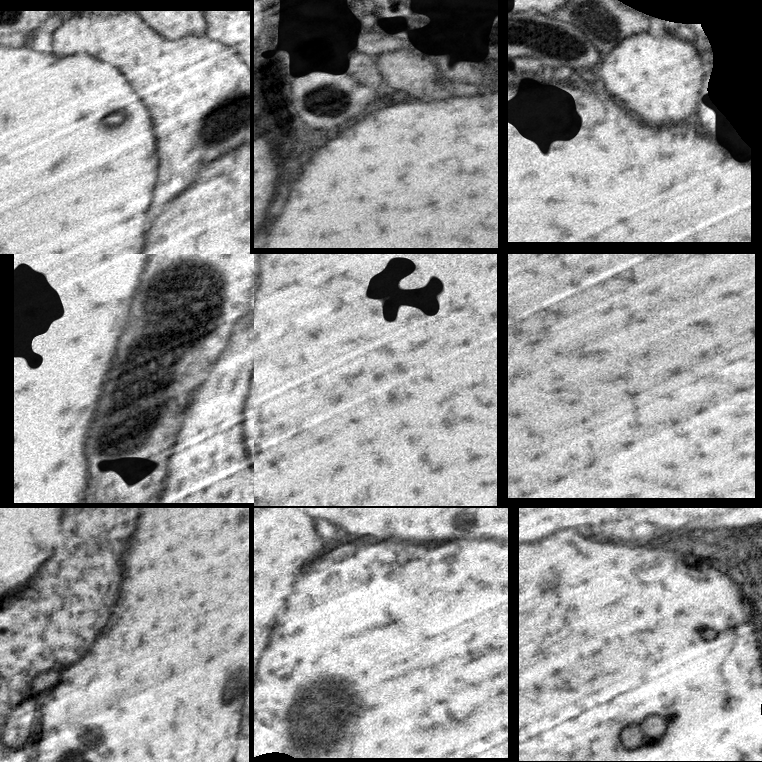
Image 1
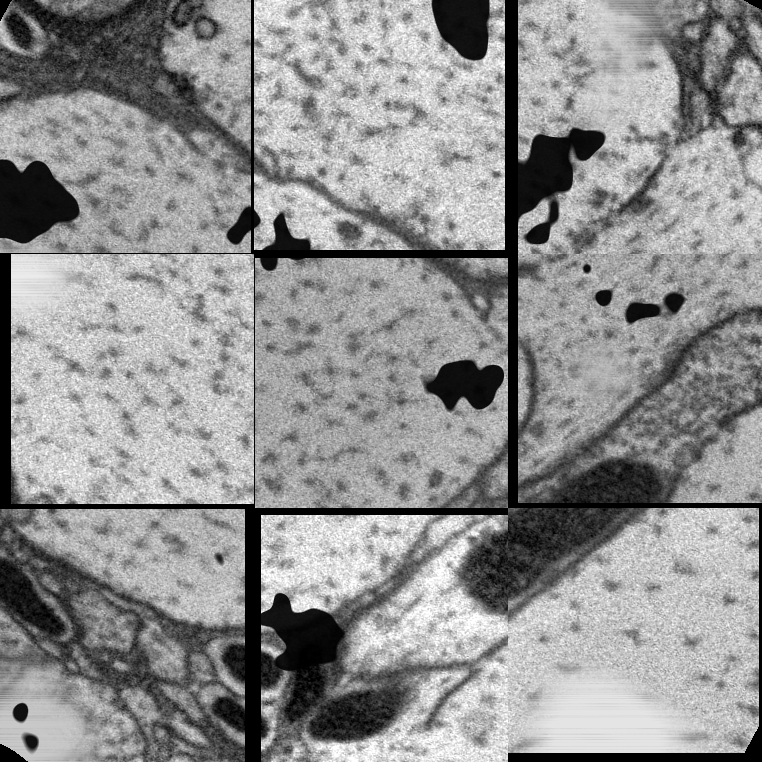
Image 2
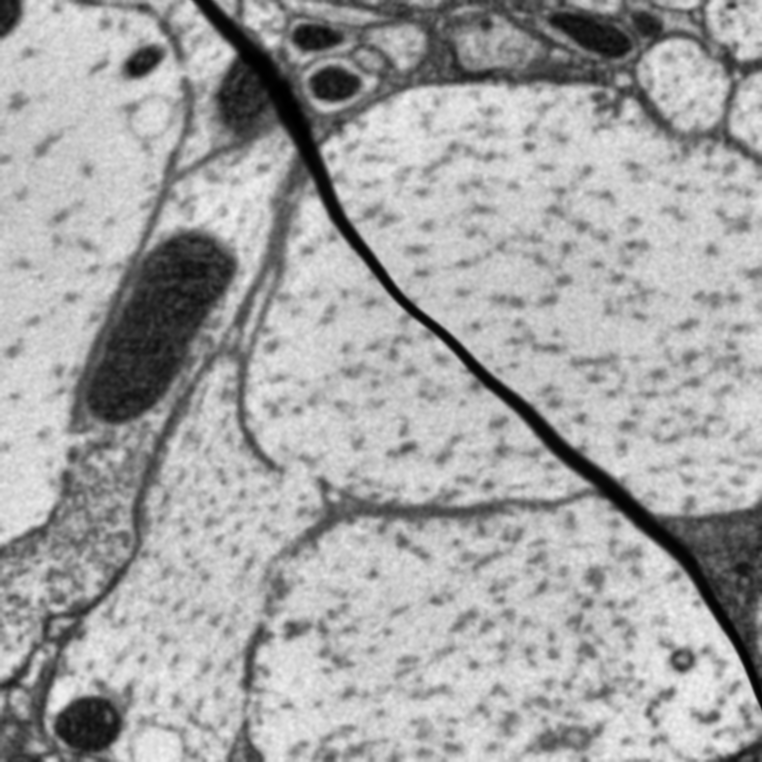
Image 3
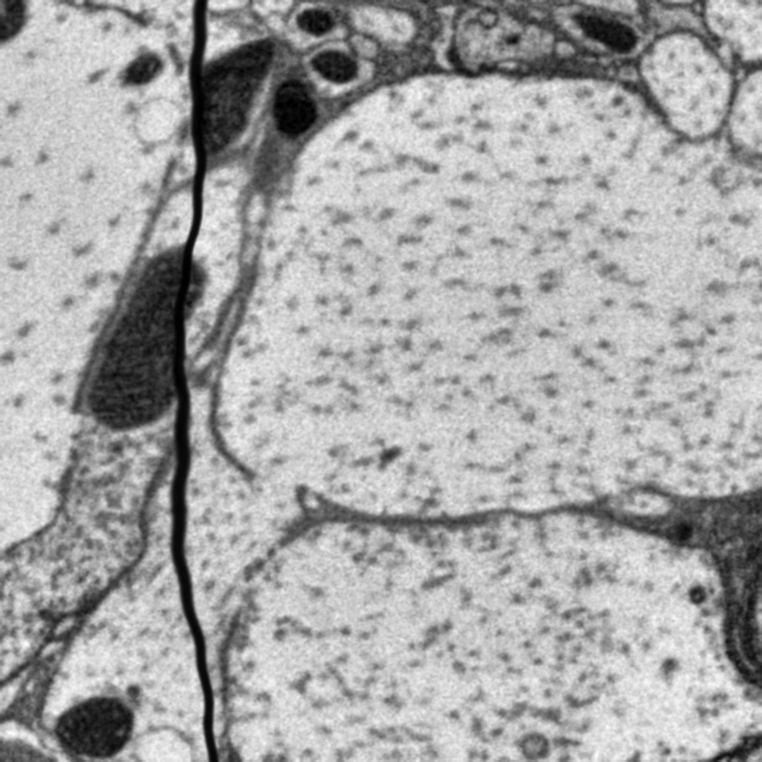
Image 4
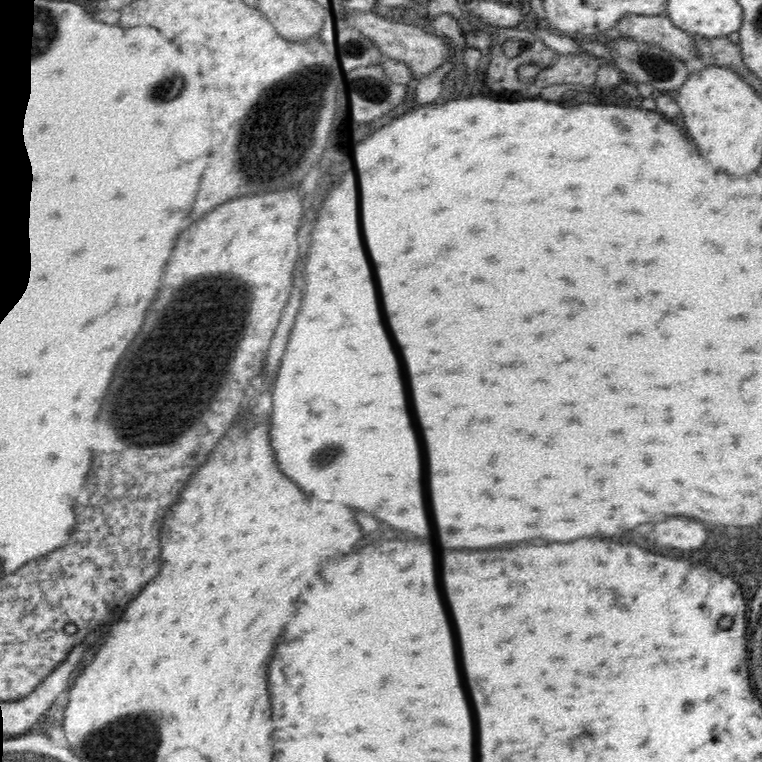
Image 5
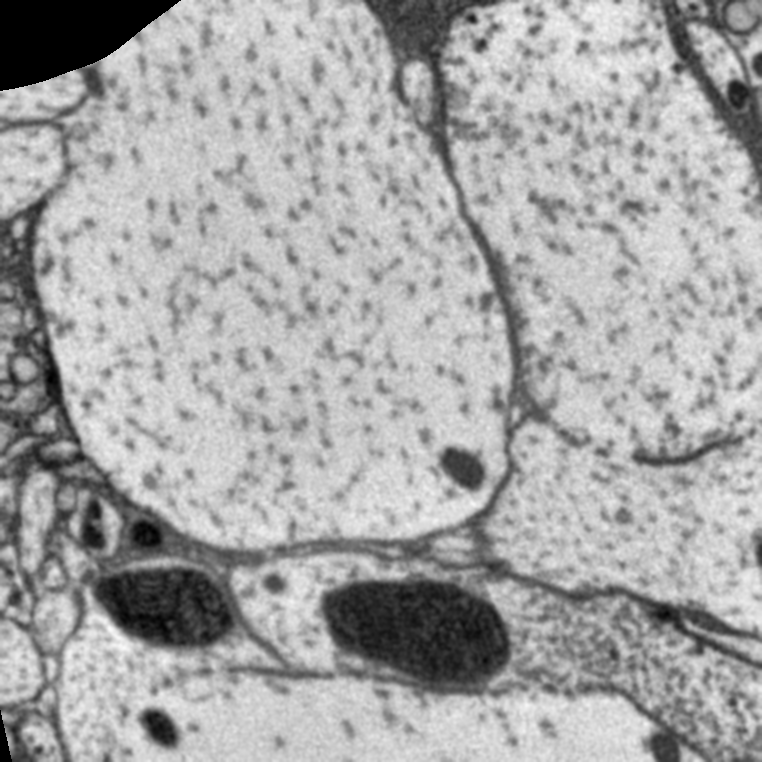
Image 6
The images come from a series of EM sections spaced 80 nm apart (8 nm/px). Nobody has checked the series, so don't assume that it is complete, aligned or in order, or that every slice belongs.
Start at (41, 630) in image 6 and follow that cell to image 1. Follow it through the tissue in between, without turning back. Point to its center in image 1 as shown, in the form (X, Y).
(174, 17)

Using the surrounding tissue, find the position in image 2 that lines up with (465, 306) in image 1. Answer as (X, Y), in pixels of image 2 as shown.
(240, 407)

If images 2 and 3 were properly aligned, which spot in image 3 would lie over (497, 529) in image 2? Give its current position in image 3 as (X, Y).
(226, 302)

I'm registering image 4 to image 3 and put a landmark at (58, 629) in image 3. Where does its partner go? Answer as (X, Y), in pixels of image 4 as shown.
(63, 633)

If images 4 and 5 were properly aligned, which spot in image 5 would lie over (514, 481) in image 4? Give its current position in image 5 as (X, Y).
(541, 510)

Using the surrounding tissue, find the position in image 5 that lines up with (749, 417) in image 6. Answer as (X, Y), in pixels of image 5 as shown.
(280, 745)

